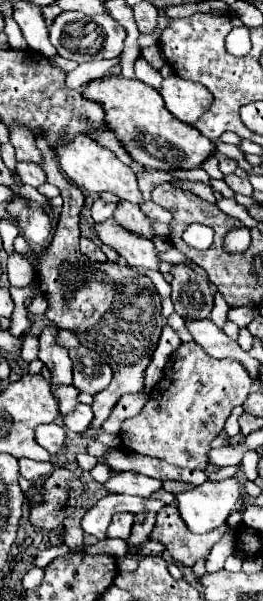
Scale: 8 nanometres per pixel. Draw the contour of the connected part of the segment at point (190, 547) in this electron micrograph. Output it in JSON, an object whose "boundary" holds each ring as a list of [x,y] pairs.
{"boundary":[[[165,505],[157,513],[157,523],[151,533],[151,539],[163,543],[177,563],[185,567],[193,567],[199,559],[209,557],[213,543],[217,543],[229,531],[231,531],[229,525],[221,525],[209,533],[195,535],[181,519],[179,509],[175,505]]]}

